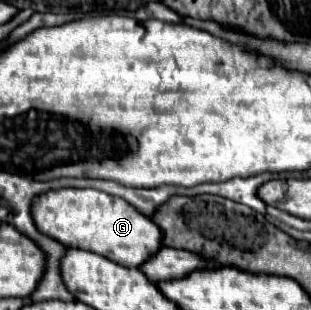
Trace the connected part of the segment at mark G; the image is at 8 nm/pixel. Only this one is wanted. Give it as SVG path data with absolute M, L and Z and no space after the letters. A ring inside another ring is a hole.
M57 189L35 197L33 221L37 229L65 247L79 247L99 253L125 267L141 267L153 251L161 249L161 229L153 219L127 201L97 189Z

